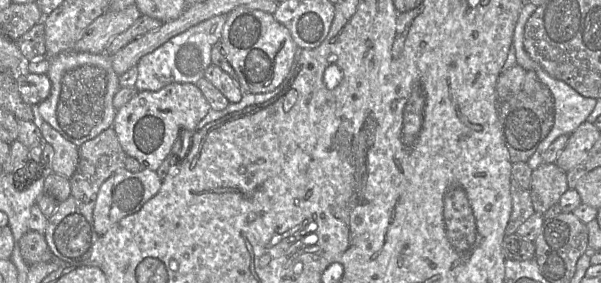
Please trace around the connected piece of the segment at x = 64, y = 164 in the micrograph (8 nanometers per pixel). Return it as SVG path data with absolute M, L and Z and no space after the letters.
M39 119L39 128L43 142L49 143L54 149L54 158L50 171L70 179L79 161L78 146L66 140L57 130L42 119Z

